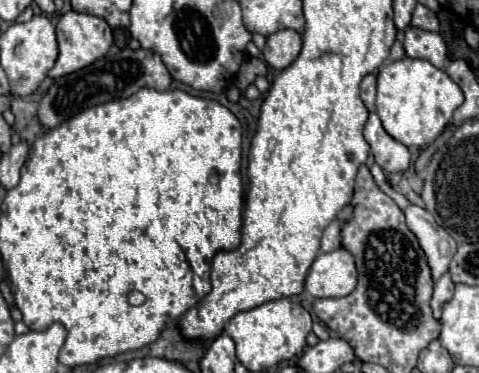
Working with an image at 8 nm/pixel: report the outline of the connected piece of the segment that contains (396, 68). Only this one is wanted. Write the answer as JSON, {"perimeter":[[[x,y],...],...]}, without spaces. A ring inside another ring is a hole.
{"perimeter":[[[398,59],[378,69],[378,97],[376,113],[382,125],[394,139],[406,143],[406,147],[428,147],[432,145],[444,127],[450,123],[454,111],[462,105],[460,87],[442,71],[430,65],[426,59]]]}

